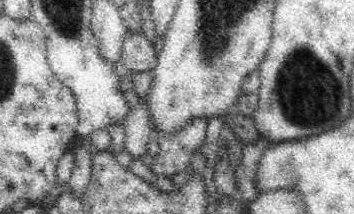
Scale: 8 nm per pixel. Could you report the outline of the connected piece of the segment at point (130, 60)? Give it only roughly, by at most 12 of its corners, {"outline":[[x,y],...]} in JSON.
{"outline":[[127,31],[121,60],[128,71],[152,71],[159,52],[144,33]]}

